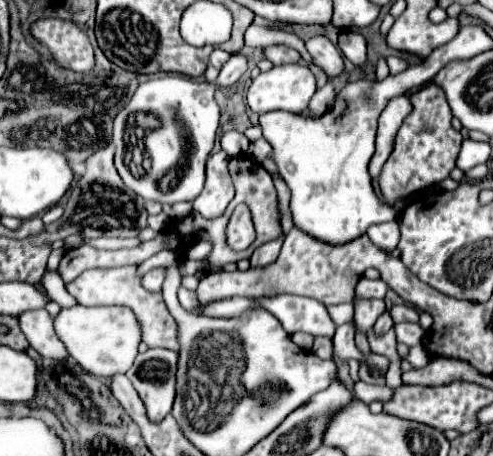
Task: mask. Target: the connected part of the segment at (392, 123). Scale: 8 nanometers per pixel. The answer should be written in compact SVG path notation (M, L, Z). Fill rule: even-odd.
M406 95L402 97L394 97L394 101L390 101L386 105L386 109L380 115L380 123L378 123L378 137L376 137L376 151L370 159L370 175L372 179L376 179L382 171L382 165L386 163L392 145L394 145L394 133L400 129L404 117L410 113L410 101Z

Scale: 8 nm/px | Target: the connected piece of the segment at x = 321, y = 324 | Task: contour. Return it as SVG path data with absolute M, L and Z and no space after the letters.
M278 295L270 301L258 301L264 309L268 309L288 333L304 331L314 337L334 337L336 325L330 319L326 305L314 299L298 297L298 295Z

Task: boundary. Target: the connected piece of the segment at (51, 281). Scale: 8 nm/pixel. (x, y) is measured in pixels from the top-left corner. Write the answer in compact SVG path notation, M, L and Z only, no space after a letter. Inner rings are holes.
M57 271L44 273L44 277L42 277L42 285L44 285L46 293L50 295L50 299L54 299L60 307L70 307L70 305L76 303L76 301L68 295L65 284Z

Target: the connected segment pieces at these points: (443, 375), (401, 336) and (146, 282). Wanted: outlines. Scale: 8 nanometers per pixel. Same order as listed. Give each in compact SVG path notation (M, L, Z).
M438 357L438 361L430 361L424 369L404 372L402 381L423 386L438 386L462 377L470 377L470 365L462 365L462 361L446 361Z
M398 323L394 325L394 331L396 331L396 339L400 343L406 343L408 347L420 345L424 337L424 329L418 323Z
M164 267L152 269L142 277L142 287L150 293L158 293L162 287L162 279L164 279Z

